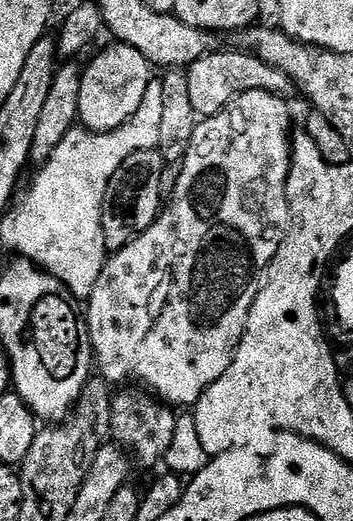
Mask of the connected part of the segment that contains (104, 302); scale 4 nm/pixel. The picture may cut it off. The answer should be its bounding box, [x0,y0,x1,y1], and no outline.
[87,88,291,410]

